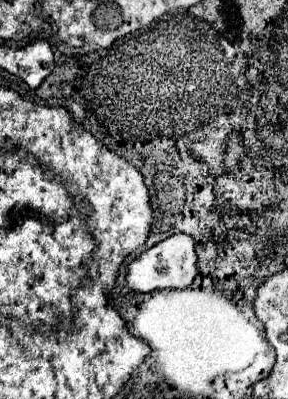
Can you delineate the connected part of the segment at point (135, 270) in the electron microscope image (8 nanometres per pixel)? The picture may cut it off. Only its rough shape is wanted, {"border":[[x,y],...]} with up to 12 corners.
{"border":[[175,234],[127,266],[137,294],[187,288],[197,274],[191,236]]}

